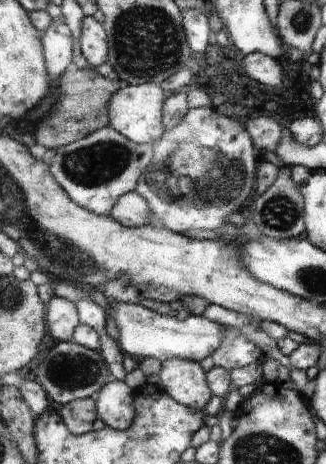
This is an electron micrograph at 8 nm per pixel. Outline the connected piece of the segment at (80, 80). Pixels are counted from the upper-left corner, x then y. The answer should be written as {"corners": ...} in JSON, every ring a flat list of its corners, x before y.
{"corners":[[92,66,89,68,73,68,67,71,60,80,62,93,56,108,40,124,36,130,35,138,39,144,47,149,61,149,64,146,73,144,82,138,89,137,97,128,109,124,109,102,119,90,119,82,109,80]]}

